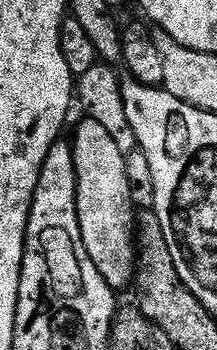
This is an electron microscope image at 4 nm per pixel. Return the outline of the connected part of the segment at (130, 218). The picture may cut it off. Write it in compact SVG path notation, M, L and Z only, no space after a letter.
M84 117L69 145L77 172L77 212L85 248L97 264L97 272L111 289L122 292L135 280L137 265L137 214L129 196L129 176L125 176L127 155L117 148L113 136L97 120Z

